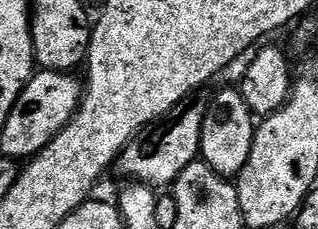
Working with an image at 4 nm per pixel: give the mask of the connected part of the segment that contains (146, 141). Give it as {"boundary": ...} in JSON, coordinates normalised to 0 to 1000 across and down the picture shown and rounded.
{"boundary":[[[585,437],[519,502],[500,533],[465,555],[462,576],[428,585],[381,659],[362,742],[396,760],[396,782],[443,795],[484,821],[531,821],[604,707],[623,703],[632,668],[632,563],[651,476],[648,450]]]}

